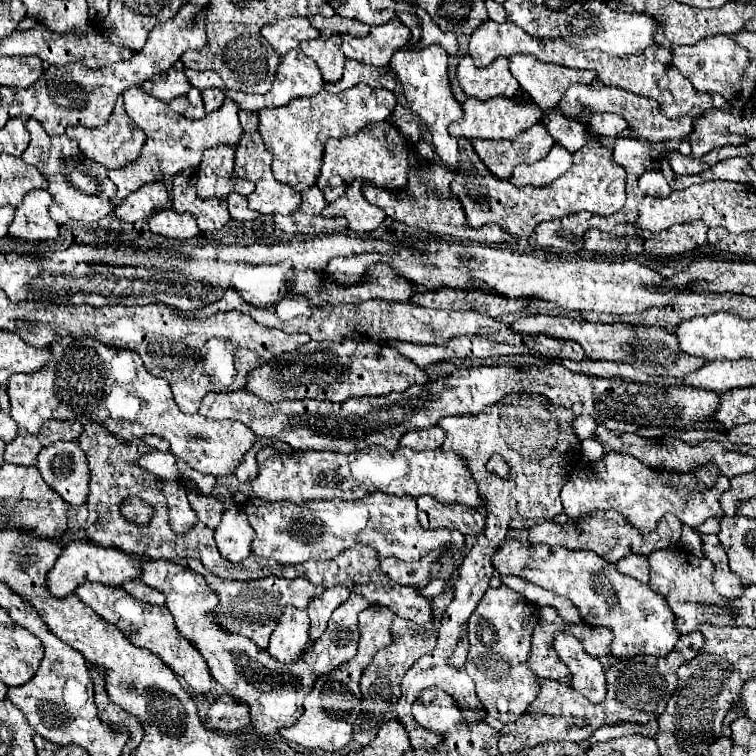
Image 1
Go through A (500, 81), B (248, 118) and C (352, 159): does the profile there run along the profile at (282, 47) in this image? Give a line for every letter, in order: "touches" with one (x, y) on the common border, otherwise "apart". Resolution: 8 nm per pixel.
A: apart
B: apart
C: apart

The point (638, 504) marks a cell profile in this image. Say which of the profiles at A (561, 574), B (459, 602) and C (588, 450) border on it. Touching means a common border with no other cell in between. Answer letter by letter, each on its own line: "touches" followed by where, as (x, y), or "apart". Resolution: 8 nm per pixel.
A: apart
B: touches (561, 489)
C: touches (597, 460)

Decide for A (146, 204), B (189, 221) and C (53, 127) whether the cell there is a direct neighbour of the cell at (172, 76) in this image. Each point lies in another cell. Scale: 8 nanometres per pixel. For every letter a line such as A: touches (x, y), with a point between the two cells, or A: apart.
A: apart
B: apart
C: touches (155, 74)

